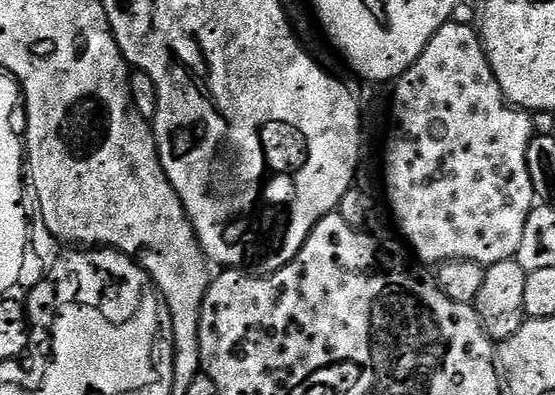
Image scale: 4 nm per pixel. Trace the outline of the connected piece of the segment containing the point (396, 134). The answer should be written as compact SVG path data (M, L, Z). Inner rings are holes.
M449 22L441 26L441 30L433 34L429 46L425 46L421 58L417 58L417 62L413 62L413 66L409 66L409 70L405 70L405 74L394 81L395 93L391 96L392 128L387 136L387 149L383 152L383 188L387 191L385 204L389 209L389 216L391 212L396 226L399 227L398 235L424 265L438 266L447 260L468 260L486 266L518 257L521 238L525 234L525 222L529 222L529 214L537 203L537 193L527 161L529 142L535 135L535 127L531 121L532 113L512 104L501 90L491 69L487 51L483 48L480 33L476 29L474 32L467 24L455 23Z

